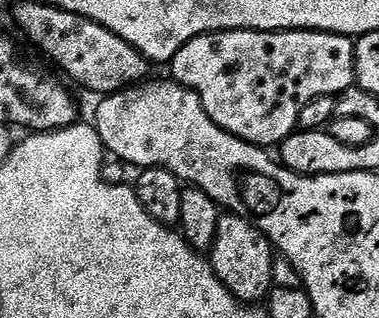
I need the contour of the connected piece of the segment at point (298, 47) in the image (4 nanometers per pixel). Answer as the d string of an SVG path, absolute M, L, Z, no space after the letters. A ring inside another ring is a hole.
M213 31L211 35L199 35L182 45L182 49L178 49L172 58L170 70L171 78L183 87L190 88L202 101L204 112L222 129L226 129L226 133L253 143L255 147L272 149L289 139L293 131L299 128L299 117L306 105L316 98L341 95L346 89L356 86L356 45L349 36L335 35L329 31Z

